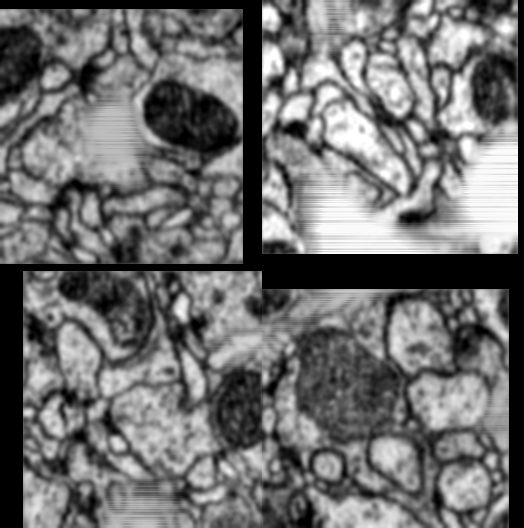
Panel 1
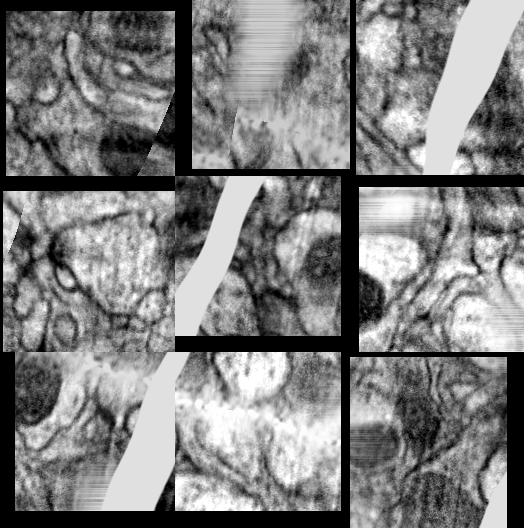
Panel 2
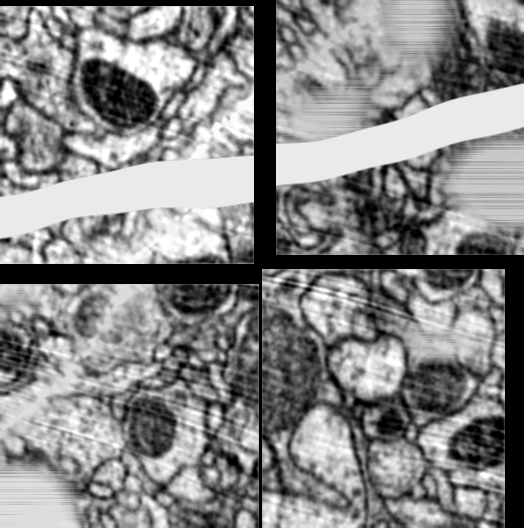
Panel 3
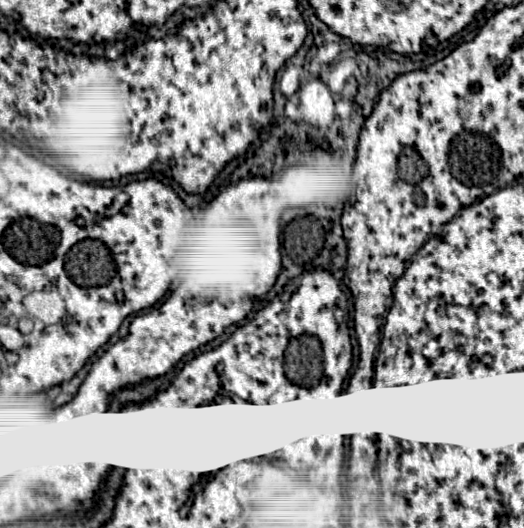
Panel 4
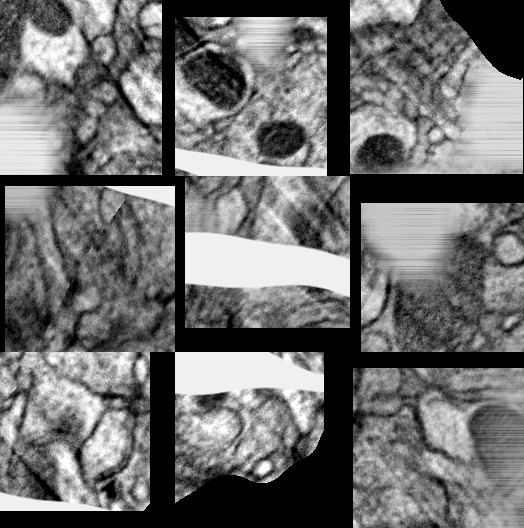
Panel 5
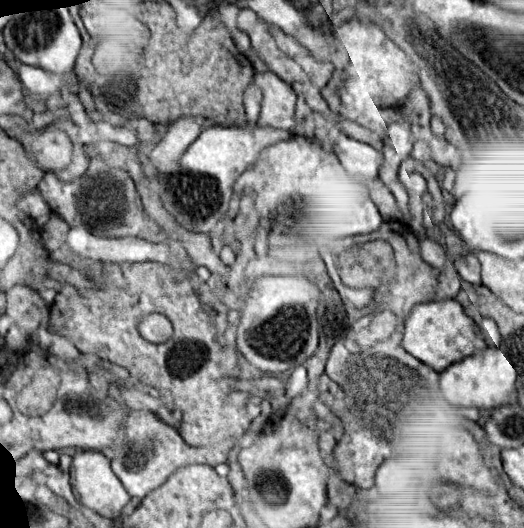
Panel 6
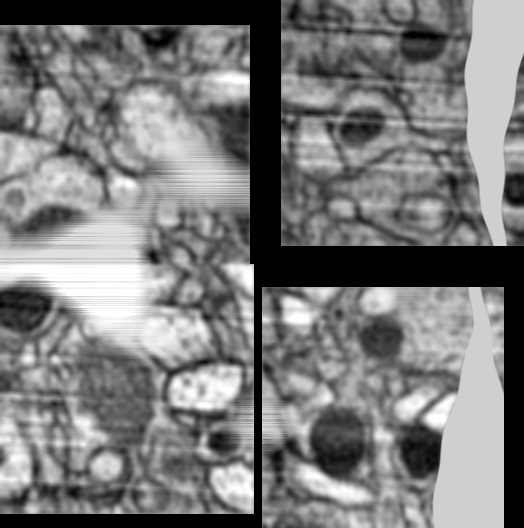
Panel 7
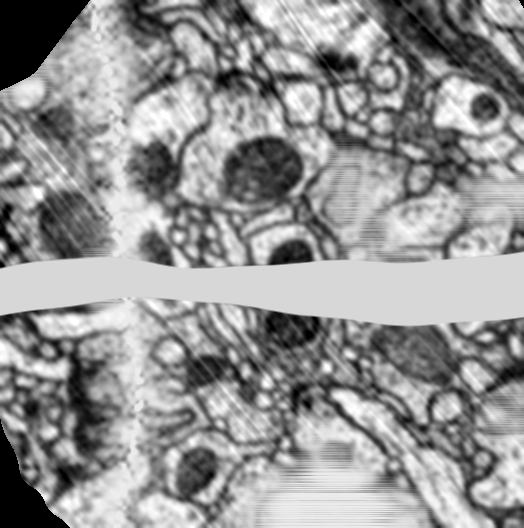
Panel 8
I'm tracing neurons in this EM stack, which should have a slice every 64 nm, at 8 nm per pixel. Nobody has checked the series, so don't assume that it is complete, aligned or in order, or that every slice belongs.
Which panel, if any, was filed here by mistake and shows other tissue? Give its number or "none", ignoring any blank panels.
4

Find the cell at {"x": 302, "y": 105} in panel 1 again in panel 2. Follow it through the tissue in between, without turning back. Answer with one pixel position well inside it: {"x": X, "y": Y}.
{"x": 412, "y": 313}

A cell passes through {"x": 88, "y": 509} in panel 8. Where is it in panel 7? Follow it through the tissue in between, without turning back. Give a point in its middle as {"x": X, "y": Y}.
{"x": 307, "y": 80}

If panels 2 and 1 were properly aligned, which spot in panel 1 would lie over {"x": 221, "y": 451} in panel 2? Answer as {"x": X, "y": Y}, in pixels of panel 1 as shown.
{"x": 389, "y": 478}

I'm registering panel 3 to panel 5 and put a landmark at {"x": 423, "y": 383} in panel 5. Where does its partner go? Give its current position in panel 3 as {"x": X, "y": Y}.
{"x": 209, "y": 77}

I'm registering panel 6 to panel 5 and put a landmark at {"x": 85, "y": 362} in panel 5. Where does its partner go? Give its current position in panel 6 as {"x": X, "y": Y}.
{"x": 179, "y": 498}

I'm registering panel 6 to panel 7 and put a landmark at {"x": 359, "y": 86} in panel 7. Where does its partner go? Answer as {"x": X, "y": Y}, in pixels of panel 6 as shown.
{"x": 131, "y": 414}

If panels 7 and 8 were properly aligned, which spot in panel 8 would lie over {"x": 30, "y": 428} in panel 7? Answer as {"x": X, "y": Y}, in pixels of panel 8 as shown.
{"x": 358, "y": 417}

